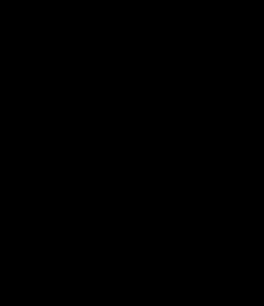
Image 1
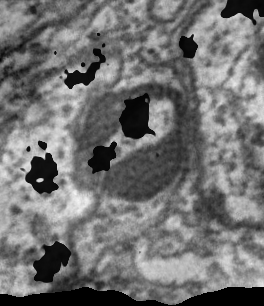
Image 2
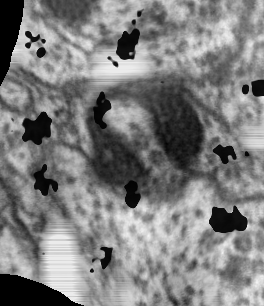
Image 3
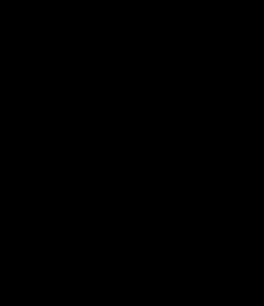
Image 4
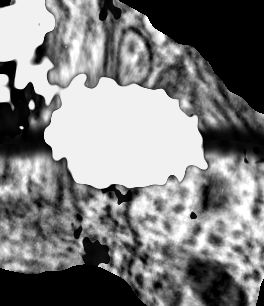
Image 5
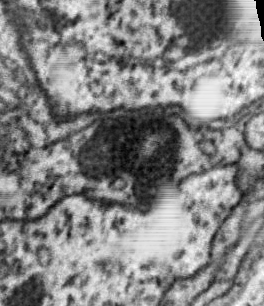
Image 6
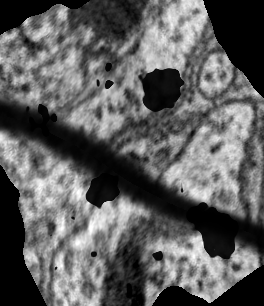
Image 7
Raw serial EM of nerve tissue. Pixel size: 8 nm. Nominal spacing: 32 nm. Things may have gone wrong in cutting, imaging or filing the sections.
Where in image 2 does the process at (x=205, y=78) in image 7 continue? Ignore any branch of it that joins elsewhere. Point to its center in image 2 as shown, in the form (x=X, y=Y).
(x=164, y=7)

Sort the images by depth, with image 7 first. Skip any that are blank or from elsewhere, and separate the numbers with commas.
7, 5, 6, 3, 2

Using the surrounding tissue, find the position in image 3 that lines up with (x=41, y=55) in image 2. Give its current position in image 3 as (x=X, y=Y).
(x=47, y=223)

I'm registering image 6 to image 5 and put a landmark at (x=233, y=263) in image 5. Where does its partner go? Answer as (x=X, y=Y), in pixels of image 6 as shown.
(x=54, y=301)

